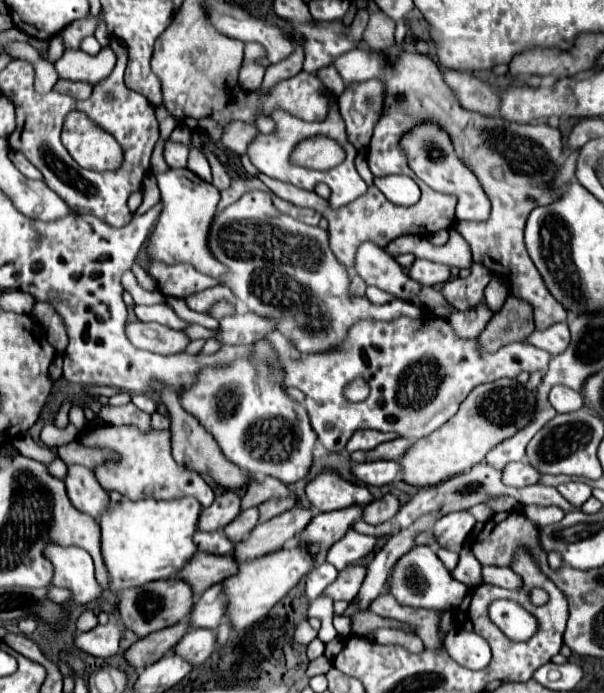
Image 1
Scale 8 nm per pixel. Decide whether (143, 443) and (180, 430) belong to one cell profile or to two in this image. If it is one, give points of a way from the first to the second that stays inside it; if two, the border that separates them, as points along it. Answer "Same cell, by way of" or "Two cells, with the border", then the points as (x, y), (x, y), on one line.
Two cells, with the border (170, 431), (172, 455), (175, 462), (187, 467), (187, 470), (192, 470), (201, 475)

